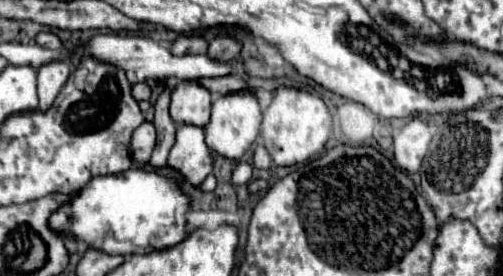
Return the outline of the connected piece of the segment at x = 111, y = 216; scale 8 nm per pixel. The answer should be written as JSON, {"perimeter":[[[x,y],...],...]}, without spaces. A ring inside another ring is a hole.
{"perimeter":[[[137,167],[93,179],[81,195],[73,197],[69,207],[61,207],[61,211],[53,213],[49,225],[55,231],[83,239],[89,247],[97,247],[111,255],[149,253],[187,239],[185,223],[189,211],[191,199],[181,191],[175,179]]]}

